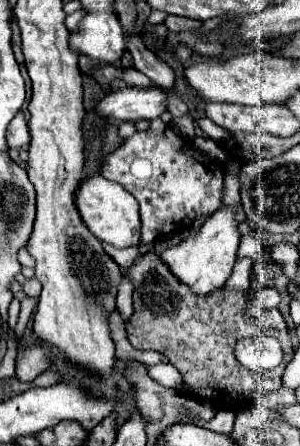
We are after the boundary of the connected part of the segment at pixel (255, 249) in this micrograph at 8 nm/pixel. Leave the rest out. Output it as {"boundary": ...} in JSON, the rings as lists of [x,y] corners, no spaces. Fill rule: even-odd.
{"boundary":[[[252,235],[242,237],[240,247],[238,247],[238,257],[252,257],[252,259],[256,259],[260,253],[262,253],[260,243]]]}

